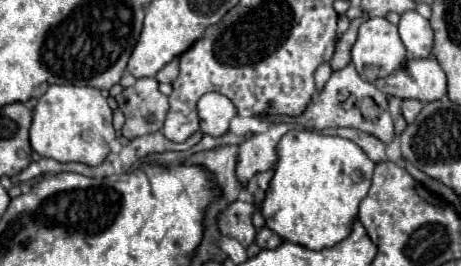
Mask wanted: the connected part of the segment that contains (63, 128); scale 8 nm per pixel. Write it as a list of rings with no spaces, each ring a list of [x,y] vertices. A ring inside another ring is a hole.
[[[51,85],[33,111],[31,147],[41,157],[49,157],[59,163],[77,161],[97,167],[109,155],[109,145],[113,139],[113,111],[99,89]]]

